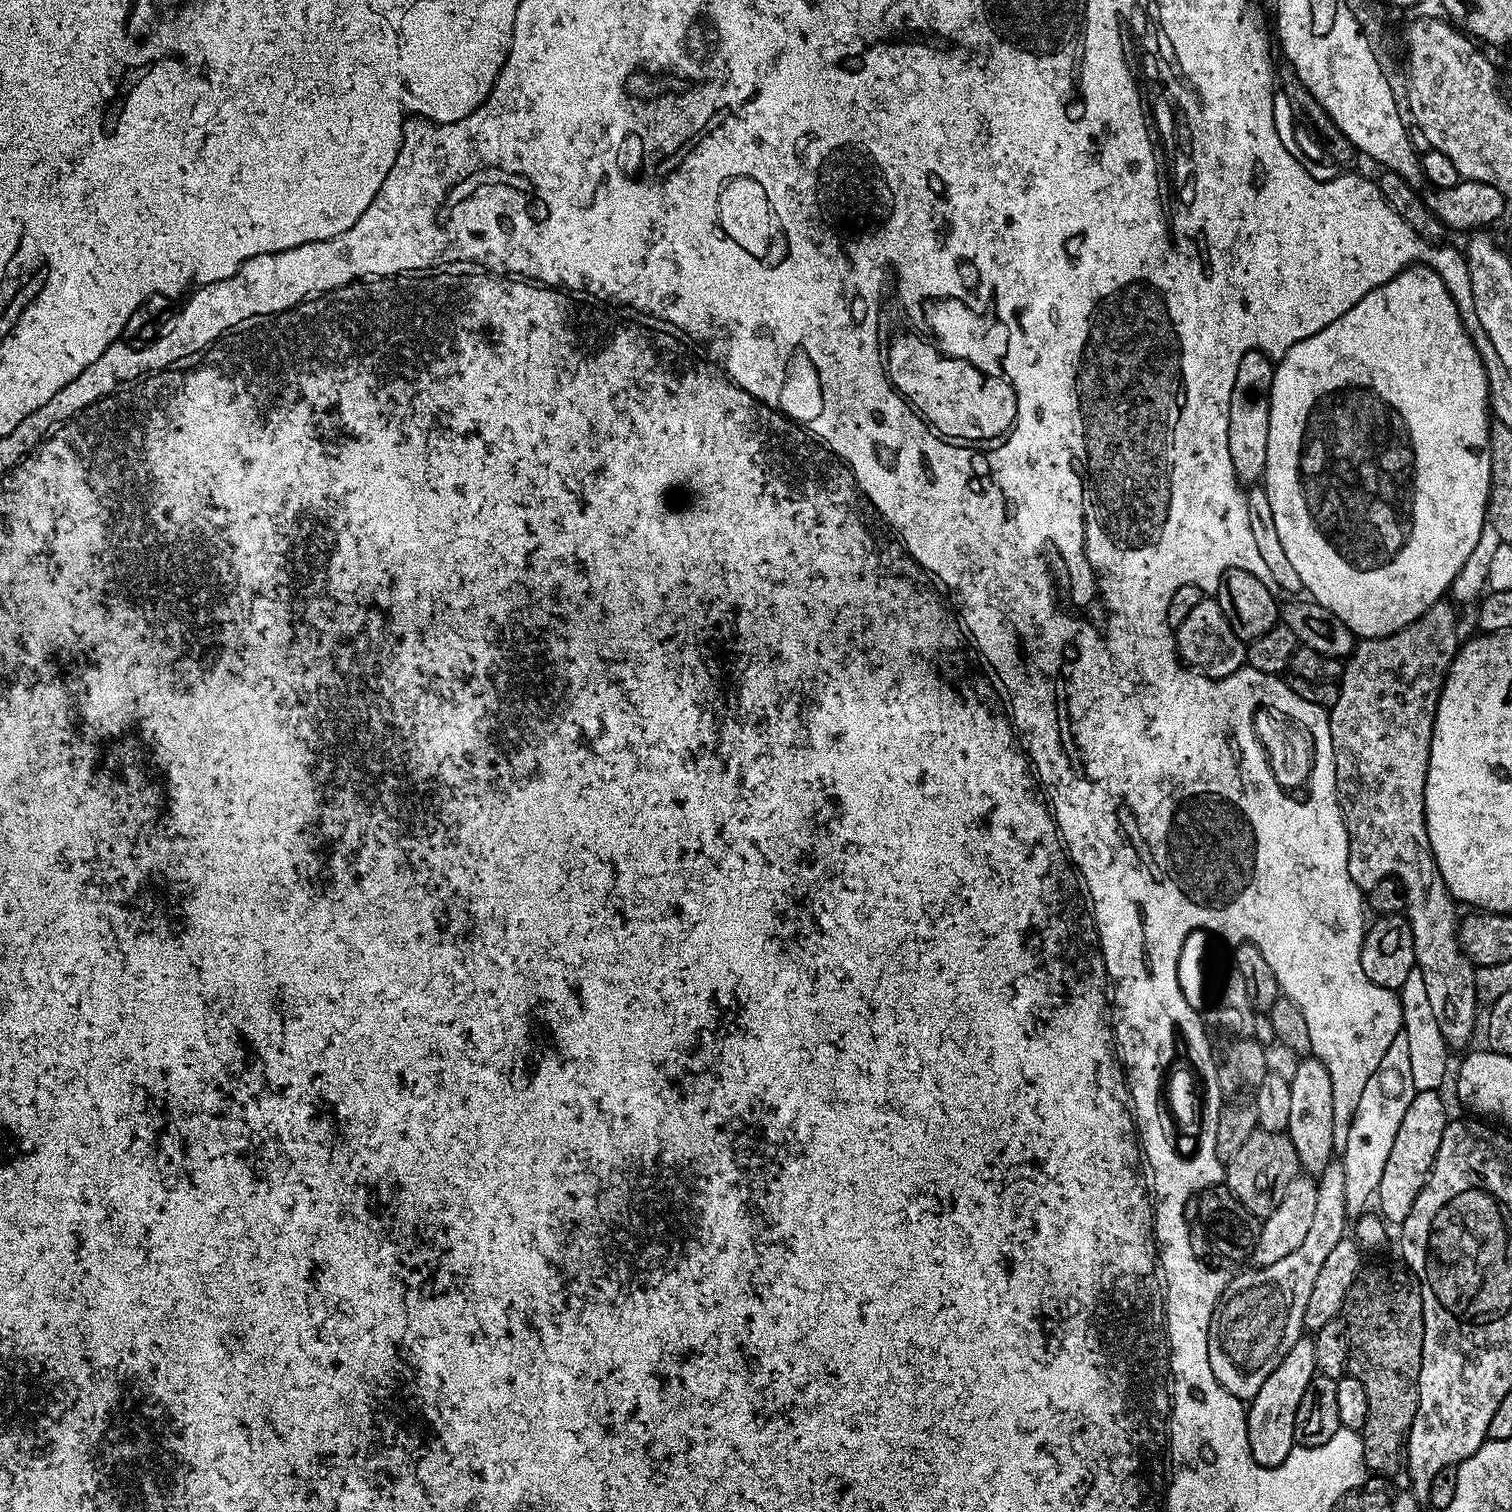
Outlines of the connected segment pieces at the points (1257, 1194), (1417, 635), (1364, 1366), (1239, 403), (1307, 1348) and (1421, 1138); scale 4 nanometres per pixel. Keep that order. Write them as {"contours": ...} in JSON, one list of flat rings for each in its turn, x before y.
{"contours":[[[1258,1127,1226,1164,1226,1187,1235,1194,1238,1202,1242,1202,1242,1206,1246,1206,1246,1210,1263,1218,1276,1209,1278,1202,1282,1202,1286,1186,1300,1171,1300,1159,1288,1135]],[[1447,599,1439,600,1426,614,1422,614,1410,626,1398,630,1394,636,1382,636,1379,638,1364,638,1357,643,1352,650,1352,655,1347,657,1346,663,1342,668,1342,675,1338,683,1340,693,1338,702,1328,712,1328,728,1326,731,1327,739,1334,746,1334,766,1336,767,1336,800,1340,803,1340,813,1346,822,1346,834,1348,835,1348,869,1350,878,1359,886,1363,893,1369,892,1378,882,1395,878,1400,881,1404,888,1404,899,1406,901,1406,915,1408,924,1412,927,1412,937,1414,938,1414,950,1416,951,1416,967,1420,969,1422,978,1426,978,1426,990,1430,990,1430,1007,1434,1009,1434,1018,1438,1018,1438,1030,1442,1030,1442,1038,1447,1042,1449,1049,1467,1049,1468,1043,1472,1040,1472,1035,1476,1032,1476,1006,1478,999,1476,995,1475,974,1477,969,1466,958,1466,954,1460,949,1460,943,1456,937,1458,927,1458,915,1456,916,1457,901,1452,899,1448,892,1446,882,1436,865,1436,859,1430,846,1430,838,1426,834,1426,818,1424,817,1424,791,1426,790,1426,770,1430,762,1430,738,1432,737,1432,727,1434,726,1434,714,1438,706,1440,697,1440,687,1443,686,1445,678,1448,676,1448,668,1452,665,1452,660,1456,657,1458,639,1456,640,1456,608,1455,603]],[[1368,1266,1363,1267,1357,1273,1354,1283,1351,1284,1347,1292,1346,1302,1343,1303,1341,1319,1347,1328,1347,1373,1360,1381,1363,1389,1366,1391,1368,1398,1368,1416,1367,1420,1360,1431,1360,1438,1363,1442,1363,1462,1364,1467,1369,1473,1384,1476,1387,1480,1393,1482,1399,1481,1399,1476,1403,1477,1406,1472,1406,1449,1408,1432,1413,1426,1413,1420,1417,1414,1418,1398,1420,1397,1420,1374,1421,1374,1421,1352,1422,1338,1424,1337,1424,1319,1422,1318,1422,1292,1421,1284,1417,1278,1406,1266]],[[1253,350,1244,355,1242,362,1238,362,1238,374,1234,374,1228,415,1228,461,1234,462,1234,474,1244,486,1255,485,1266,470,1273,371,1273,361,1263,352]],[[1301,1338,1294,1342,1290,1354,1286,1354,1286,1358,1278,1362,1274,1374,1270,1374,1266,1382,1262,1382,1262,1390,1258,1390,1256,1397,1247,1405,1250,1454,1254,1462,1258,1462,1263,1468,1278,1466,1291,1454,1296,1444,1294,1414,1298,1414,1298,1402,1302,1402,1302,1394,1306,1394,1306,1386,1310,1386,1315,1375,1314,1339]],[[1439,1091,1417,1092,1402,1117,1402,1124,1398,1127,1398,1134,1395,1135,1394,1144,1386,1158,1381,1184,1375,1192,1375,1199,1380,1200,1379,1215,1385,1221,1404,1221,1406,1214,1410,1214,1414,1206,1414,1198,1418,1198,1430,1174,1438,1146,1442,1142,1442,1134,1450,1119,1450,1113,1444,1109,1444,1100,1440,1095]]]}

